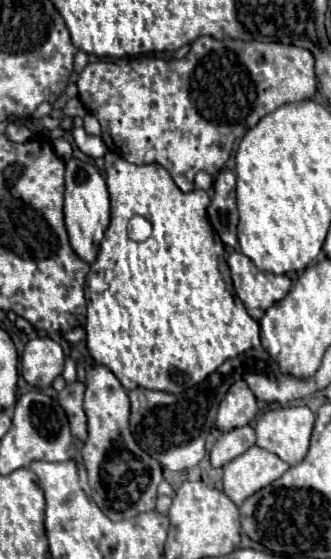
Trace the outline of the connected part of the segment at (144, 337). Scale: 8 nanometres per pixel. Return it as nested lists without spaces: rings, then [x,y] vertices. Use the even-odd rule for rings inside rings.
[[[106,153],[104,161],[106,161],[106,183],[108,183],[108,191],[110,191],[112,215],[110,215],[110,225],[108,225],[108,229],[104,233],[104,239],[100,243],[100,249],[98,249],[98,257],[90,265],[90,271],[87,276],[85,298],[87,303],[86,308],[88,309],[86,310],[86,321],[84,324],[86,345],[88,351],[90,351],[90,355],[92,355],[92,359],[98,365],[108,367],[118,377],[118,381],[122,383],[122,387],[126,387],[128,391],[136,389],[136,387],[146,387],[146,389],[166,391],[166,393],[178,395],[178,393],[182,393],[182,391],[186,391],[186,389],[202,383],[226,359],[232,359],[232,357],[236,357],[236,355],[252,349],[254,345],[258,345],[260,343],[260,327],[258,327],[258,321],[254,321],[247,313],[240,299],[227,289],[222,277],[220,270],[229,270],[224,259],[226,249],[219,236],[213,231],[208,220],[207,208],[208,203],[211,201],[208,193],[202,191],[202,189],[194,189],[190,193],[182,193],[176,187],[176,183],[172,181],[170,173],[164,167],[156,165],[156,163],[152,163],[152,165],[134,165],[134,163],[128,163],[126,159],[118,157],[116,153]],[[134,215],[142,215],[142,217],[146,217],[152,223],[152,235],[150,235],[150,239],[146,239],[142,243],[132,241],[128,237],[128,233],[126,233],[126,227],[128,227],[128,223],[130,223],[130,219]]]

